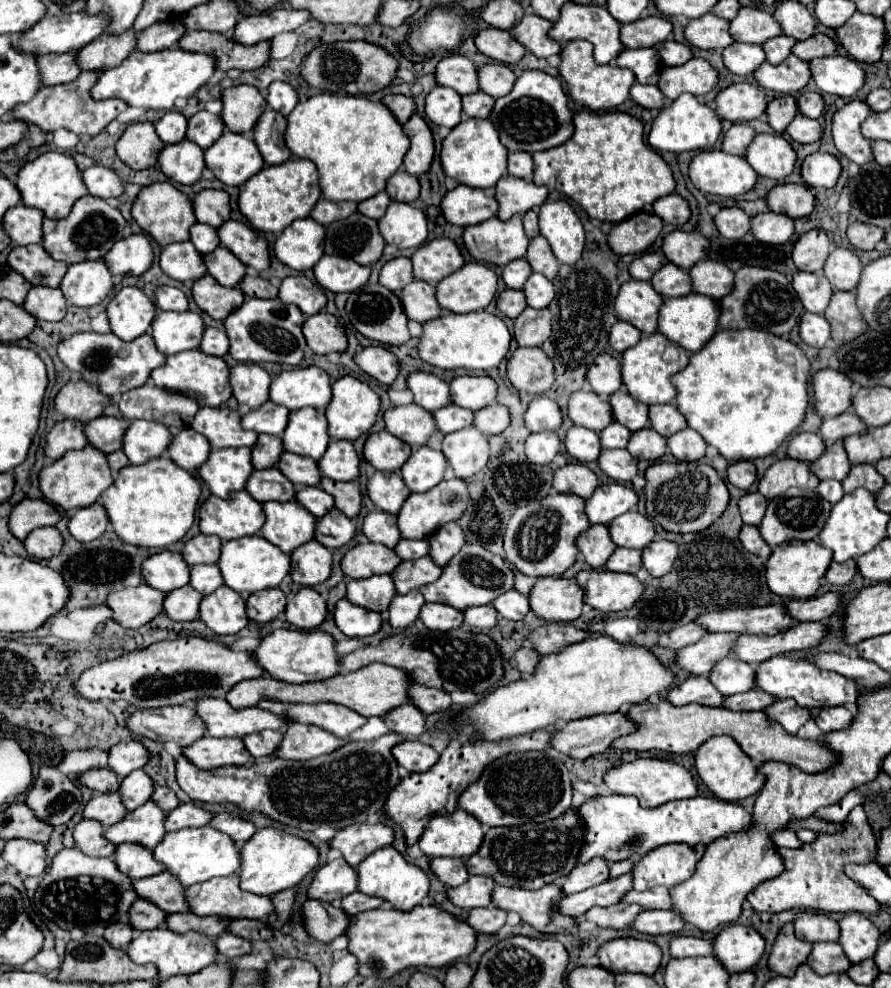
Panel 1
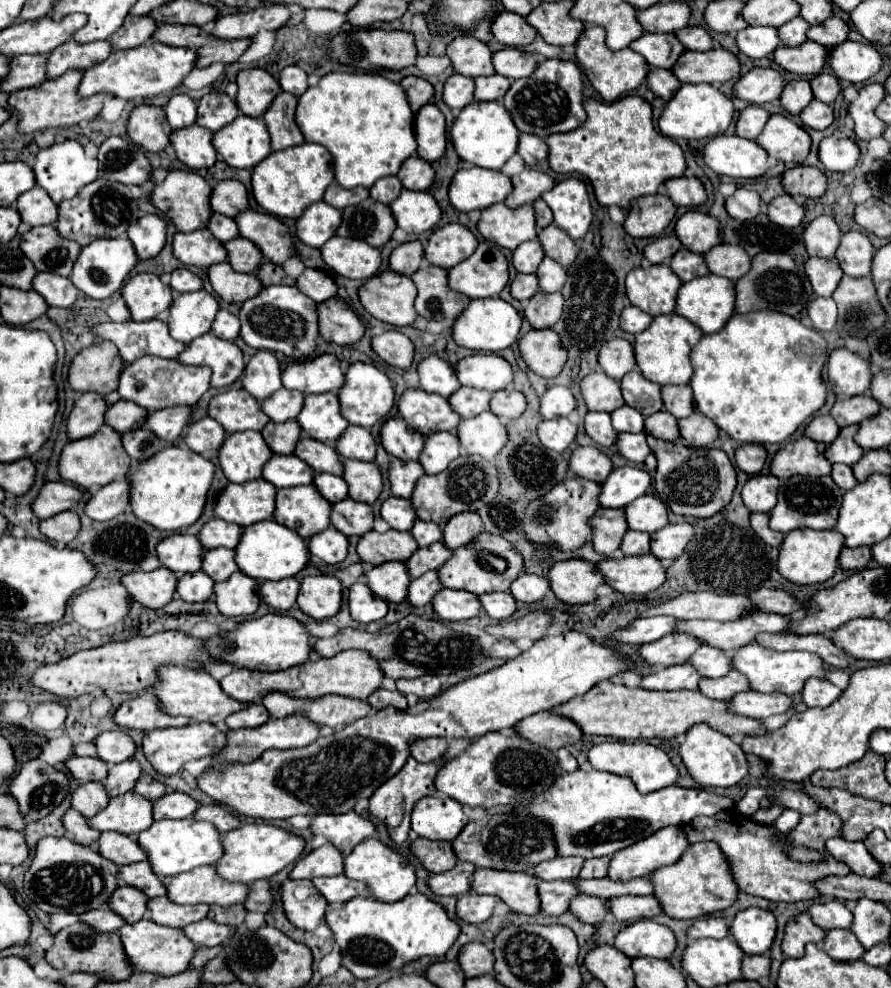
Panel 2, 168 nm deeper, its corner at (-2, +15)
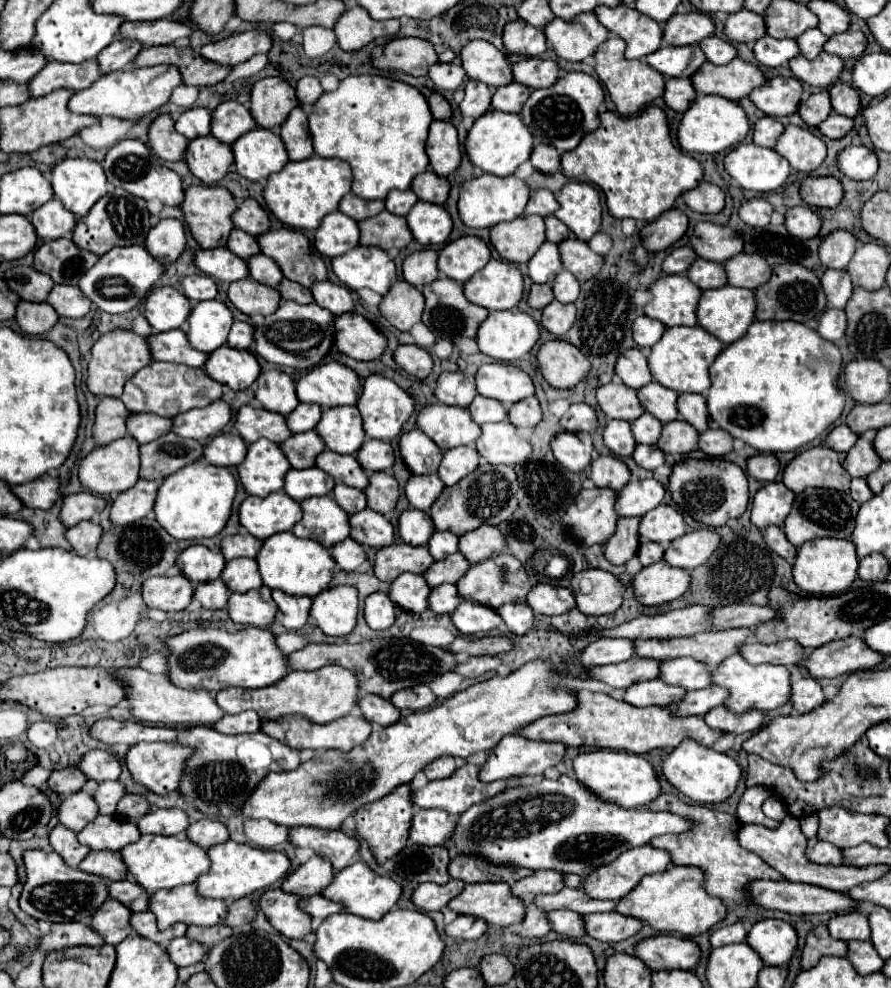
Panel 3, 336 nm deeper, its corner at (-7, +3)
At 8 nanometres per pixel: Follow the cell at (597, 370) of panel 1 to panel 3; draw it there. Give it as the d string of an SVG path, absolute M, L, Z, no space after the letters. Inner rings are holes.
M629 349L625 351L615 365L615 373L617 377L633 389L641 389L643 385L647 385L653 377L651 371L647 367L647 359L639 349Z

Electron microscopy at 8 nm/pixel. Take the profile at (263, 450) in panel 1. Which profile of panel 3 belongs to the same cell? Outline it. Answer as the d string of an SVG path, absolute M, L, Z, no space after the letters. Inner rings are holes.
M307 431L289 437L285 443L281 443L281 449L287 455L291 467L307 469L309 465L315 465L317 455L325 451L325 443L321 437L317 437L315 431Z

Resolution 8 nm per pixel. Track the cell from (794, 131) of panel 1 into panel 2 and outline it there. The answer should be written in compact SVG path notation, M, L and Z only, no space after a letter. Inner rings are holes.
M810 101L808 107L800 113L800 119L806 127L812 127L812 129L826 129L832 121L834 121L834 113L832 113L832 107L822 103L822 101Z

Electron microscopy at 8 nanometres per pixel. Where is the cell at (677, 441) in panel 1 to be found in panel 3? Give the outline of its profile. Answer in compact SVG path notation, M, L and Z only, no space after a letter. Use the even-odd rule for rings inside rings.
M713 427L713 429L707 429L705 433L701 433L699 447L709 457L723 457L733 449L733 437L729 433L725 433L723 429Z

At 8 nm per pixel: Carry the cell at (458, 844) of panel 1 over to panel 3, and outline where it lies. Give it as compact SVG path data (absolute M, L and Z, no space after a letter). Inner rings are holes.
M417 809L411 819L409 839L417 845L443 845L455 829L455 821L441 809Z

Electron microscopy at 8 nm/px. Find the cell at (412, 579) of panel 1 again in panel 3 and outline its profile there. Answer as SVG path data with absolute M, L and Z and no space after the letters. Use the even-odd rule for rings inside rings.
M453 553L443 561L435 561L431 565L429 571L425 571L425 581L429 581L431 587L437 587L441 583L457 583L467 569L471 567L471 563L461 555L461 553Z

